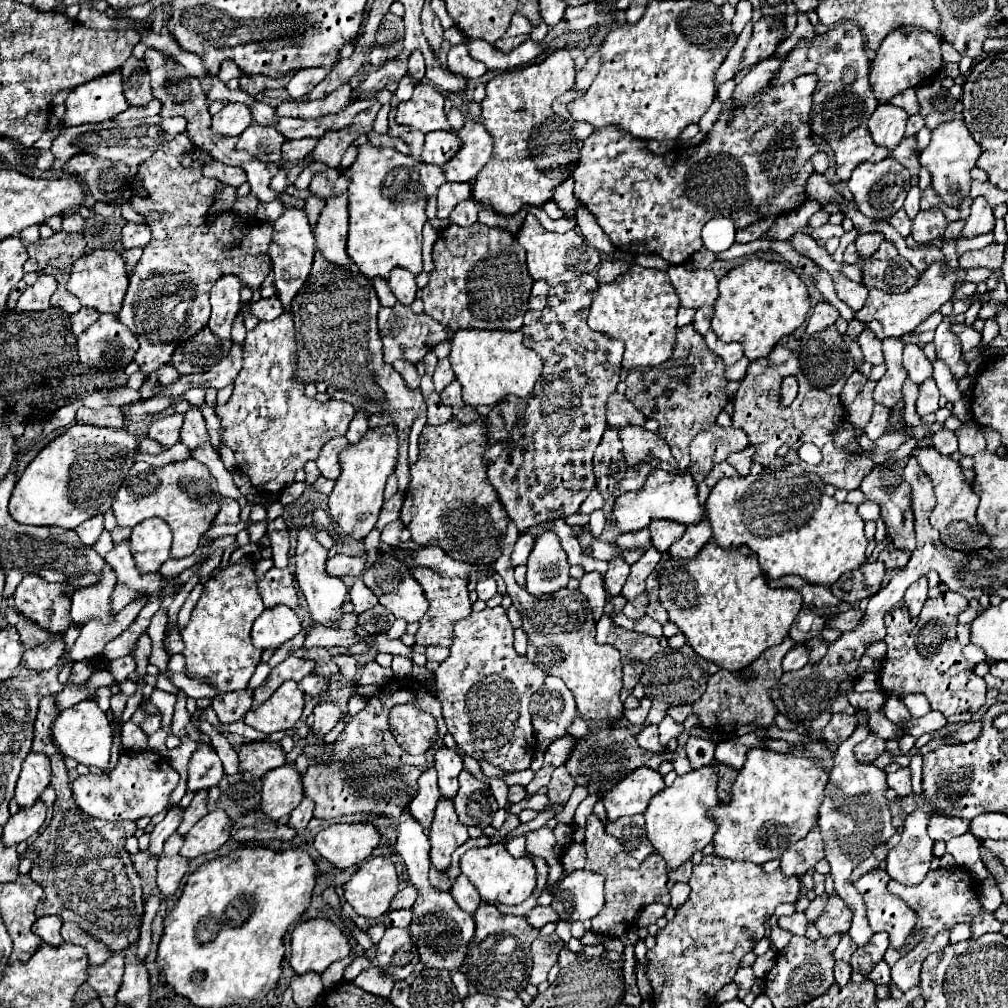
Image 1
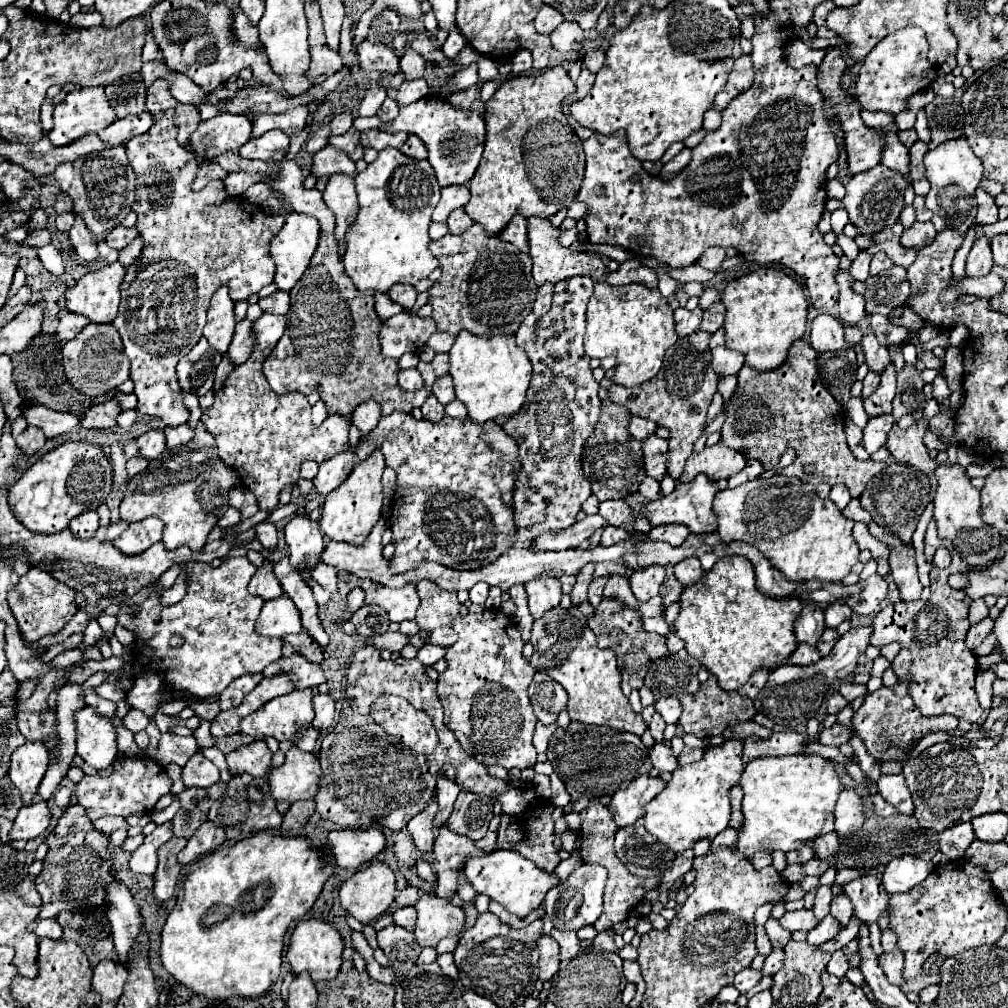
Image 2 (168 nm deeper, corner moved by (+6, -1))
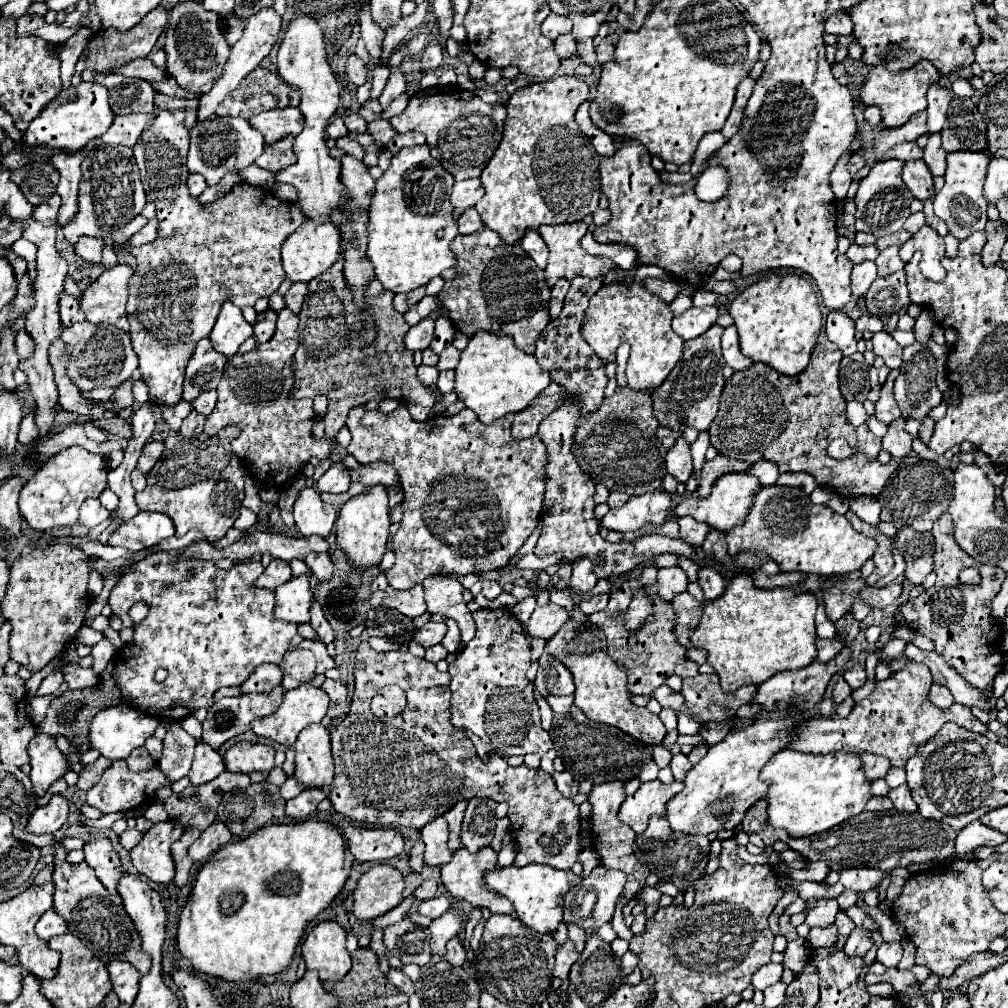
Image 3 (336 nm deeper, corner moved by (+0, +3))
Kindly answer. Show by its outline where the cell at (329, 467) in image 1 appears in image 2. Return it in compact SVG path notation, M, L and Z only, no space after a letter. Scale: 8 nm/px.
M351 450L341 452L341 454L331 456L329 460L321 462L319 464L319 472L313 478L315 490L319 494L323 494L323 496L329 494L331 490L335 490L349 476L353 466L355 466L355 454Z

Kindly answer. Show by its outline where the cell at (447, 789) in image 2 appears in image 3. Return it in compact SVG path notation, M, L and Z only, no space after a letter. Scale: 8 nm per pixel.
M459 802L445 814L445 820L449 822L449 850L451 852L461 848L461 824L465 816L465 806L467 802Z

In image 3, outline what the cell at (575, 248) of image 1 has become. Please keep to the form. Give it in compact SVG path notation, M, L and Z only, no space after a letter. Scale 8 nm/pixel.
M575 222L575 224L559 224L559 226L543 226L539 228L541 238L545 240L545 244L549 246L549 264L545 268L545 280L547 284L553 288L557 284L559 278L567 278L573 280L575 276L587 276L587 278L599 278L605 276L615 264L609 258L599 258L599 256L591 256L589 252L585 252L581 248L581 238L587 234L587 224Z

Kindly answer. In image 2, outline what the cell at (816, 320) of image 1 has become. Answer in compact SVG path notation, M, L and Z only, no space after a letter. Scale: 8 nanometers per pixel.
M819 314L811 322L811 334L809 334L809 344L817 352L825 350L845 350L843 342L843 324L835 316L829 314Z

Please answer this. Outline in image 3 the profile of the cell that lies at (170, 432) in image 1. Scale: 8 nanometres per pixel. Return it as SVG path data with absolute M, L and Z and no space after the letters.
M149 442L145 448L143 448L143 454L139 458L139 464L137 468L147 476L151 472L151 468L155 466L155 462L161 458L163 454L163 442Z

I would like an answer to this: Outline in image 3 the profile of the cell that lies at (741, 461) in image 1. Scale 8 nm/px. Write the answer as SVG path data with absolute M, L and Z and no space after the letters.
M757 462L749 468L749 472L753 476L757 476L759 482L763 482L763 486L775 486L777 478L779 478L779 470L771 462Z

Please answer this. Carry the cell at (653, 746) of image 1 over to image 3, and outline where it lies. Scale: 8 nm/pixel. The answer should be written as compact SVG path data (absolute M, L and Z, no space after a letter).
M685 754L673 756L673 760L671 760L671 772L673 772L675 782L683 782L685 776L687 776L687 772L689 772L691 768L693 768L693 764L689 762L689 758L687 758Z

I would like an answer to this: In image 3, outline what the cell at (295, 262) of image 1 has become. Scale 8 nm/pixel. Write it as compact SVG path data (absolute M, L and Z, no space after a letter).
M305 220L299 232L293 232L283 244L283 268L293 282L311 282L313 278L327 272L339 258L341 252L341 236L333 224L317 224L313 220Z

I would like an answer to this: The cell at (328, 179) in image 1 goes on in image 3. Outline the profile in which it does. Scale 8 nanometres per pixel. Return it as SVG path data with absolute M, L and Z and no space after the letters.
M343 136L343 138L339 138L337 140L337 146L339 148L343 148L345 150L345 154L351 154L351 156L355 156L355 158L363 158L363 154L365 154L365 150L363 150L363 146L359 144L359 142L355 142L355 140L351 140L351 138L347 138L347 136Z

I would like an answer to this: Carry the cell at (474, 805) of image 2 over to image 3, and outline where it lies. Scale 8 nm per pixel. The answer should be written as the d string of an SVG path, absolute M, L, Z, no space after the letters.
M473 798L467 804L465 810L465 822L461 828L461 840L463 848L469 852L479 852L479 848L485 848L491 844L495 834L495 806L497 802L487 798Z

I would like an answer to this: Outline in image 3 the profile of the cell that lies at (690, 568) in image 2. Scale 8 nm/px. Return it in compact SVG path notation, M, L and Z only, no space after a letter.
M701 568L699 586L703 588L705 598L711 602L711 600L717 600L725 592L725 578L721 578L719 572L715 572L713 568Z

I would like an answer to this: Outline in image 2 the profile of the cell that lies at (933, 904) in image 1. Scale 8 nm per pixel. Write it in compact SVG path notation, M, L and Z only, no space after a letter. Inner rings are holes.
M953 860L935 868L913 892L891 896L893 914L889 918L889 930L897 934L897 948L905 954L905 984L901 990L921 992L929 984L939 982L939 964L945 956L953 956L961 950L981 944L995 944L1005 932L1007 914L1001 910L1001 900L993 892L989 874L983 868L973 866L967 860ZM935 950L941 952L935 968L929 976L921 974L921 964Z

